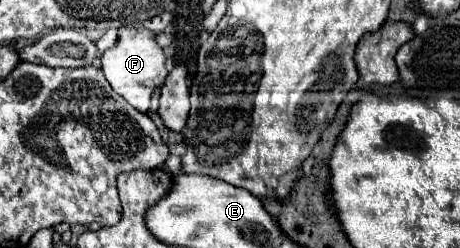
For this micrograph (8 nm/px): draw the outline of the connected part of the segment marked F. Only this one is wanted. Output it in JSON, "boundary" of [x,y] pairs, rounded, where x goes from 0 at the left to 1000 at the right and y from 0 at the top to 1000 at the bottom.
{"boundary":[[[263,109],[250,190],[233,198],[220,222],[220,278],[246,367],[259,375],[280,423],[289,423],[307,456],[320,456],[324,440],[328,359],[341,359],[367,294],[354,198],[341,181],[333,125],[311,109]]]}

